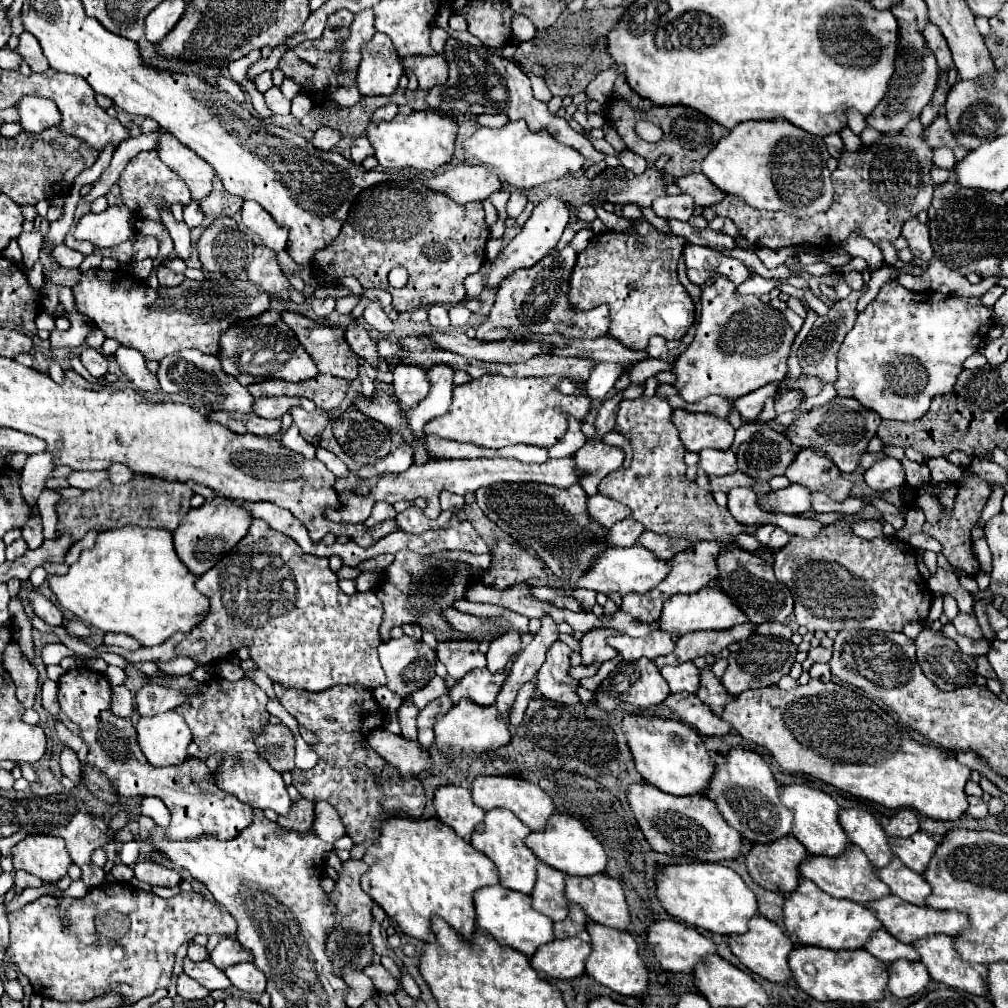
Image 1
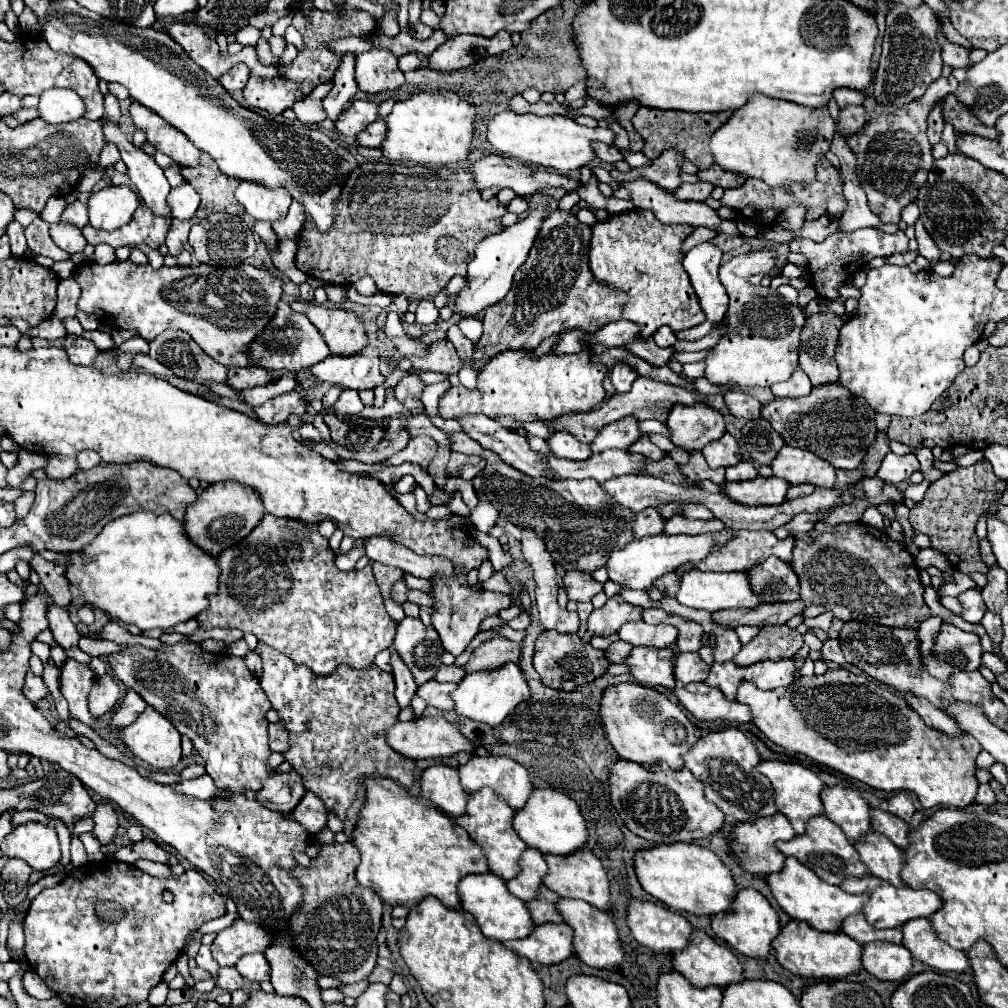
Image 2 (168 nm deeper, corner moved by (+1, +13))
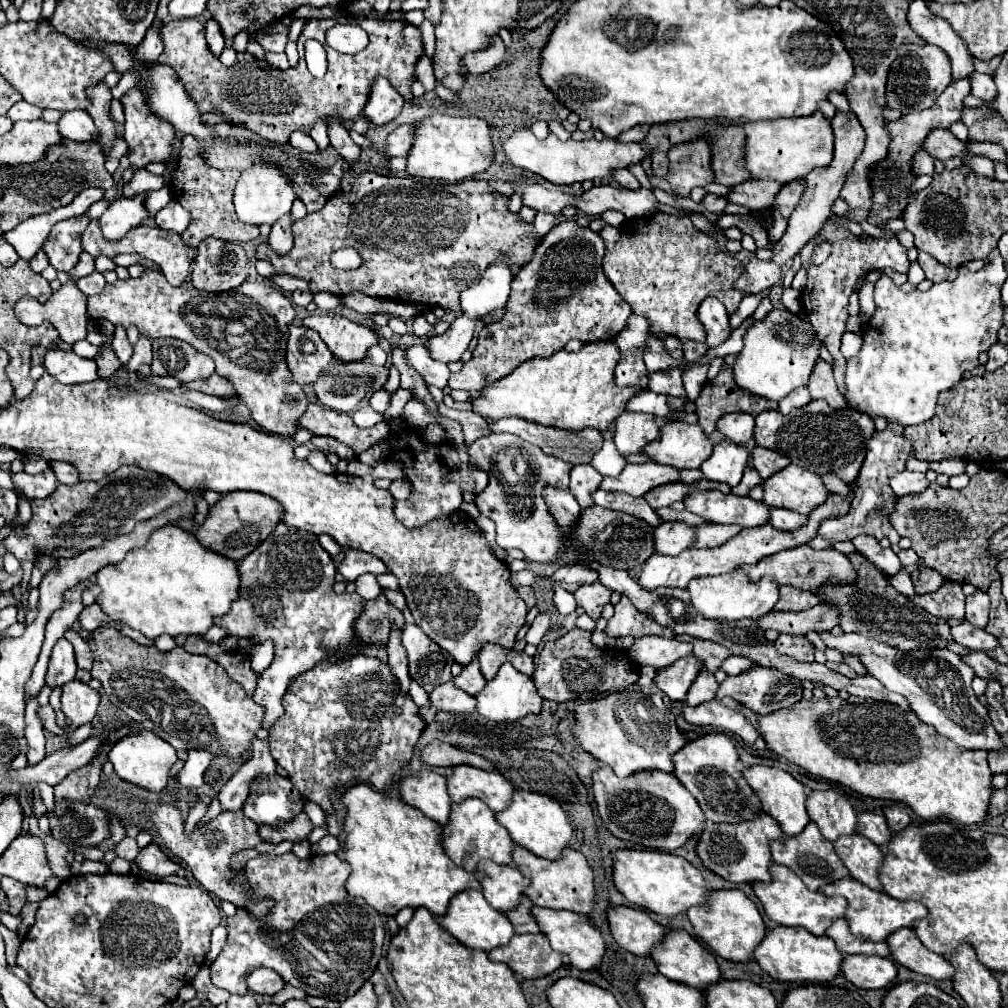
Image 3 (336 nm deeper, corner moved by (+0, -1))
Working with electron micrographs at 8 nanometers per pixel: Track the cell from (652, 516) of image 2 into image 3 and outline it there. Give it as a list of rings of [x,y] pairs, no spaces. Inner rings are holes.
[[[662,522],[654,530],[656,552],[678,556],[694,544],[694,530],[696,526],[686,526],[684,522]]]

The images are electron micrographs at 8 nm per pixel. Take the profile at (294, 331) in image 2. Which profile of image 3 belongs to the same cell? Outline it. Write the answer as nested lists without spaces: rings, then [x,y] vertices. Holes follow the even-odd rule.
[[[292,324],[286,360],[290,372],[294,374],[294,382],[298,382],[302,388],[308,388],[328,366],[332,354],[316,330]]]

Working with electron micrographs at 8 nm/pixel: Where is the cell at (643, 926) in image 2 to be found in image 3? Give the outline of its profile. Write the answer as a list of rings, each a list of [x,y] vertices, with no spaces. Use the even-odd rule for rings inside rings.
[[[614,906],[608,908],[606,918],[616,944],[636,956],[648,956],[650,950],[664,940],[666,928],[652,922],[644,910]]]

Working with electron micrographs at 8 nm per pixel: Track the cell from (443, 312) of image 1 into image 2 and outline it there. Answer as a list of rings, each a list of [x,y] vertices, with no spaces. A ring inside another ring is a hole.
[[[421,300],[415,314],[419,324],[433,324],[439,318],[439,308],[433,304],[433,300]]]

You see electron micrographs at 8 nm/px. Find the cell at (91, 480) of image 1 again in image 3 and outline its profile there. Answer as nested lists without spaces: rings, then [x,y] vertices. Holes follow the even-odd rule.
[[[50,468],[44,470],[42,474],[36,474],[36,476],[30,476],[26,472],[18,472],[12,476],[14,490],[20,492],[28,500],[50,496],[54,492],[56,484],[58,484],[58,480]]]

